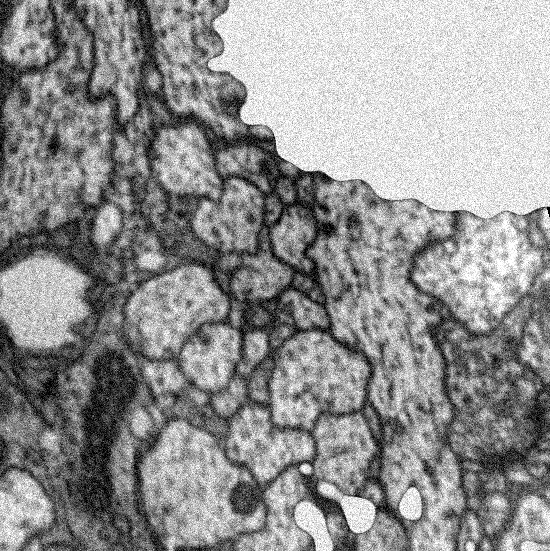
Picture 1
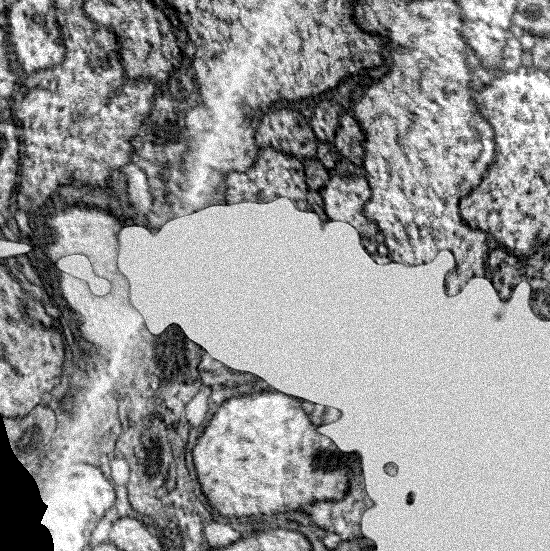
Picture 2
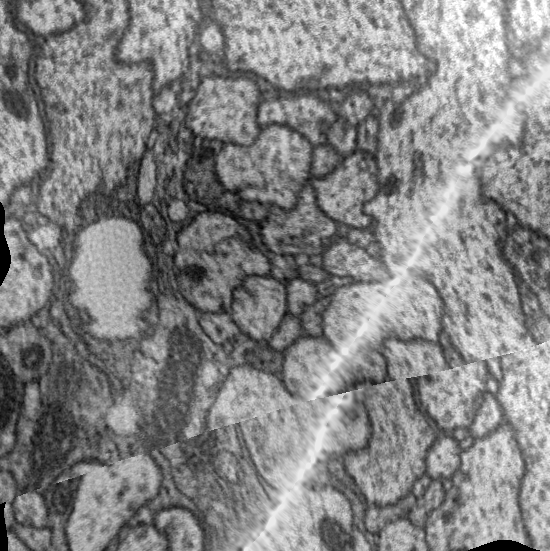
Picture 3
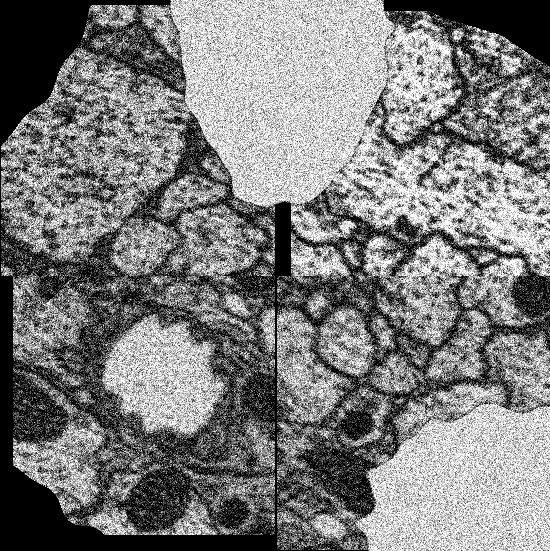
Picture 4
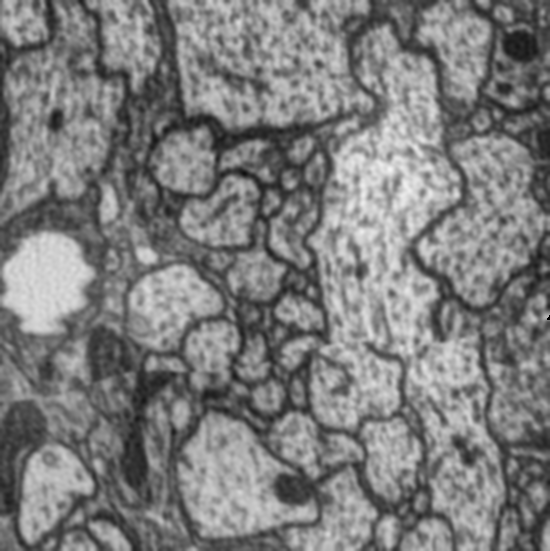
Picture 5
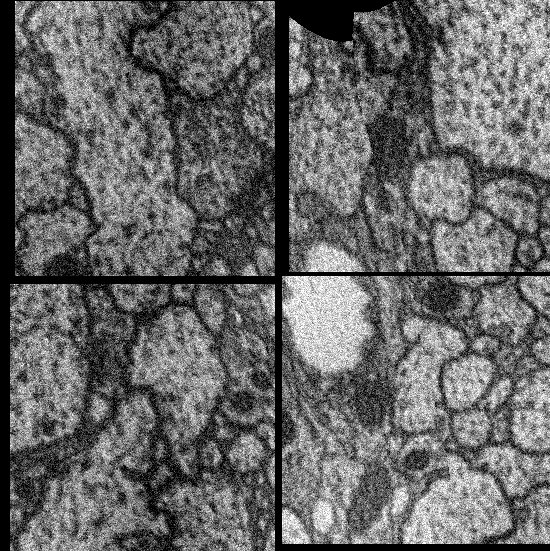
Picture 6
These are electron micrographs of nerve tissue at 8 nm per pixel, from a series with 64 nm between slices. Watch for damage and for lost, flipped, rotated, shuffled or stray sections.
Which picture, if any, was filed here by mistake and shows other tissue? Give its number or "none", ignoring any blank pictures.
none

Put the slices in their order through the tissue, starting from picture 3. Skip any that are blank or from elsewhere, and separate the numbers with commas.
3, 1, 5, 2, 6, 4

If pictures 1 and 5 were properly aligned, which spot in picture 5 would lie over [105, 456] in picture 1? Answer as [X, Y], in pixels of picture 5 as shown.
[144, 437]

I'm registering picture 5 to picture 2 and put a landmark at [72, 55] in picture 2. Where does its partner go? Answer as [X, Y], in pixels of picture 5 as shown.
[60, 32]

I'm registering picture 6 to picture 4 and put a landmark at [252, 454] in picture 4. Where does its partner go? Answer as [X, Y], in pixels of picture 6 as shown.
[328, 417]

